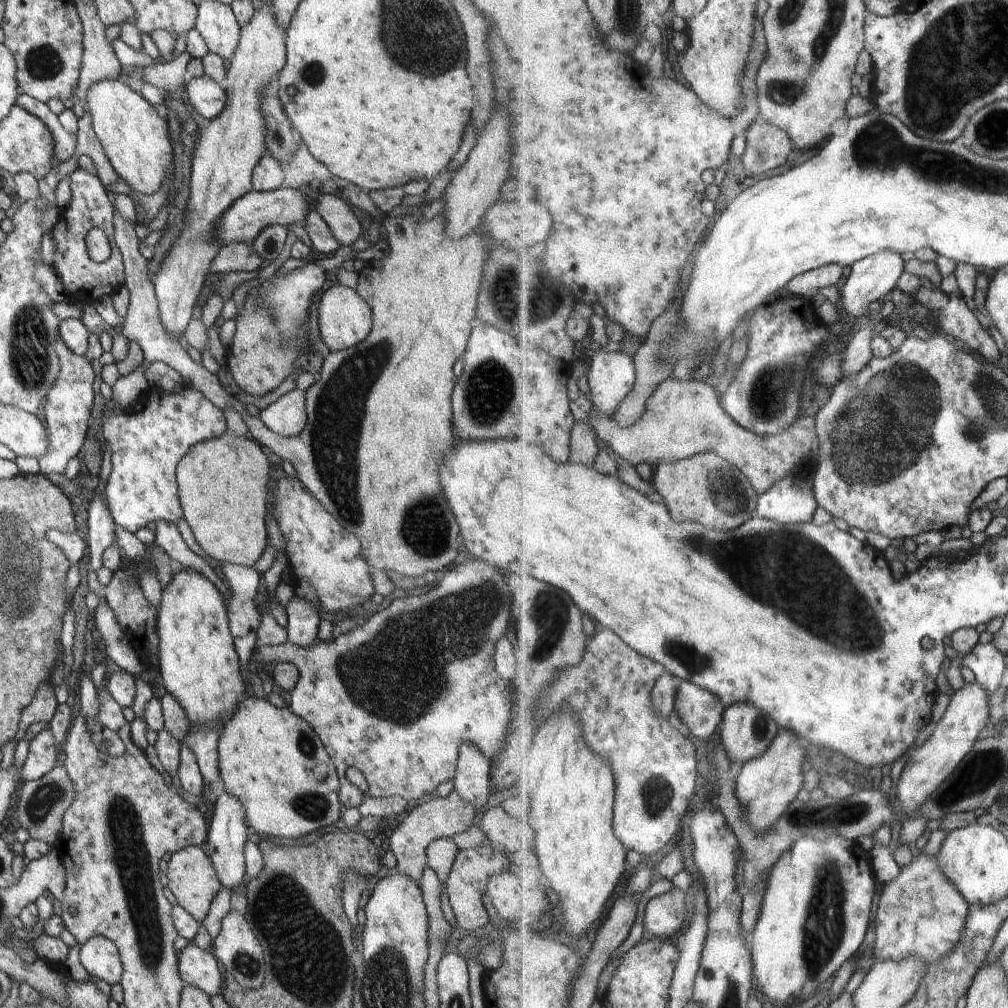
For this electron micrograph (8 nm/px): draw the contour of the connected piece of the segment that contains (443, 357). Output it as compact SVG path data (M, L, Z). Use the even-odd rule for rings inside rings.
M107 191L114 207L114 238L120 252L123 256L123 263L125 268L125 287L129 290L130 306L128 307L127 315L124 319L124 326L122 327L119 335L128 338L128 340L135 340L138 342L143 352L143 358L148 362L160 361L170 366L170 368L176 369L178 374L182 375L186 386L194 387L204 394L204 398L208 399L210 404L216 406L220 410L224 411L224 408L232 408L238 411L238 414L242 416L242 420L246 422L250 437L254 438L258 443L264 445L271 452L274 452L277 456L280 456L282 460L288 460L293 464L296 470L296 478L304 484L304 488L320 502L328 512L336 519L336 522L345 528L360 540L362 544L362 550L360 550L360 556L368 562L372 569L378 569L384 572L388 570L394 570L398 574L403 576L424 576L426 572L432 571L437 572L443 570L451 564L456 562L458 558L458 526L456 526L456 520L442 496L442 490L440 490L440 484L438 484L438 478L436 478L436 468L438 464L442 464L442 458L448 456L444 452L448 452L448 448L455 445L455 432L453 431L452 424L452 411L451 411L451 396L455 385L454 374L452 374L452 367L456 364L456 360L460 359L460 356L464 354L466 350L466 342L468 342L468 334L472 332L472 322L476 316L476 304L478 304L478 288L480 288L480 282L482 282L482 272L484 272L484 262L486 262L489 249L491 245L484 236L481 228L478 228L472 234L468 234L466 238L460 238L460 240L452 240L446 236L444 232L444 216L436 215L431 220L427 220L424 217L417 218L416 216L404 216L403 218L387 217L385 220L385 226L388 234L388 252L382 260L370 260L367 265L358 272L358 286L356 286L356 294L366 300L366 304L370 306L372 310L372 330L368 333L368 336L352 348L344 349L343 351L336 351L330 353L320 361L320 369L317 371L318 379L312 384L306 392L306 410L307 420L305 422L304 430L300 434L292 437L278 436L275 432L272 432L263 422L262 419L256 416L250 416L246 412L245 404L238 400L235 395L230 394L220 385L218 377L211 374L202 364L196 363L192 357L184 350L182 341L176 340L174 336L168 334L168 330L162 326L160 320L160 311L158 308L158 301L155 295L153 286L153 280L149 278L147 260L140 253L138 249L141 241L136 232L134 231L137 224L131 224L125 220L115 208L116 202L112 191Z

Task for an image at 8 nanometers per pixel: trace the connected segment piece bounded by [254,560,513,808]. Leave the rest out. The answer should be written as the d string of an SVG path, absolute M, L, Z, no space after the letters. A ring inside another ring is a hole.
M466 560L461 561L456 566L452 566L444 578L438 584L438 588L432 588L430 592L422 594L422 596L410 596L410 598L398 598L386 609L377 611L366 617L362 625L354 627L353 630L347 631L332 638L330 641L317 639L312 646L308 648L298 648L294 644L286 643L278 646L261 646L254 650L254 657L259 661L290 663L298 668L300 678L296 686L291 690L291 702L289 709L302 720L306 720L316 736L320 738L328 756L332 759L337 770L339 778L339 802L348 808L358 808L367 798L384 798L391 796L400 796L410 802L416 798L422 798L424 794L434 792L440 784L448 782L455 777L458 764L459 748L462 742L470 742L472 746L476 746L478 750L489 762L496 758L496 752L504 750L504 736L508 736L508 728L510 728L510 720L513 718L511 714L513 703L513 690L509 682L506 682L498 672L496 672L494 662L494 637L498 637L502 631L511 625L510 604L512 604L512 596L510 596L510 588L504 580L504 576L490 564L482 562L482 560ZM356 768L362 772L362 776L366 778L368 783L368 791L363 793L362 790L352 785L346 779L346 769Z

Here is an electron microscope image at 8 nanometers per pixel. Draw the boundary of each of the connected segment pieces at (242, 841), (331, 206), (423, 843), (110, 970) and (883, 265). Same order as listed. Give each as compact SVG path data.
M220 789L218 800L215 802L214 816L210 822L210 831L207 832L206 848L208 850L206 852L208 852L208 858L211 860L214 870L216 870L218 880L224 888L228 888L230 891L238 888L246 876L244 847L249 841L247 838L249 832L242 804L234 796L230 796L228 792Z
M322 194L318 196L318 204L314 211L328 224L340 248L342 246L351 247L358 238L363 236L358 218L344 200L331 194Z
M455 789L444 798L436 796L428 802L416 806L410 814L406 814L401 823L391 828L388 848L396 856L398 874L410 876L420 888L423 868L427 865L426 849L428 844L440 837L453 837L461 832L466 832L470 826L477 824L478 816L476 808L466 804Z
M92 936L86 944L81 946L79 957L82 970L86 971L92 980L102 980L102 982L107 982L110 986L120 982L123 971L121 958L116 946L107 938L103 936Z
M884 250L859 260L849 269L848 279L843 287L841 308L845 314L845 320L851 321L868 313L877 306L879 300L888 296L892 290L899 286L900 279L905 273L906 260L896 250Z

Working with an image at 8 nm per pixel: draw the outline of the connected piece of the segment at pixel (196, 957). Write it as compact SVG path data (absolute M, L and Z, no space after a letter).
M194 941L178 952L178 970L184 984L198 988L209 997L223 989L222 974L215 955L198 948Z

